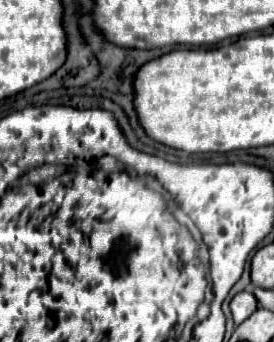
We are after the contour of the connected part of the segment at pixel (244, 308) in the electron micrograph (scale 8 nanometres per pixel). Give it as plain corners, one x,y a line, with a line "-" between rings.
239,292
231,302
229,302
229,308
231,308
231,314
233,314
233,322
235,326
241,324
243,320
247,320
255,310
257,310
257,300
251,292

